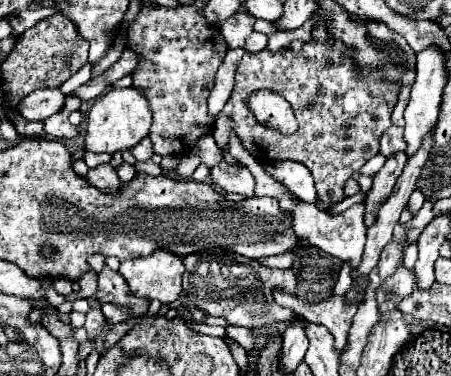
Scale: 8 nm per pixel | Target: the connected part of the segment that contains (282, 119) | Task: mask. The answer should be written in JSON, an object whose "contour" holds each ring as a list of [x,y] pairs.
{"contour":[[[270,89],[252,93],[250,109],[256,119],[262,121],[262,125],[270,125],[282,133],[294,133],[294,129],[298,127],[290,103]]]}

